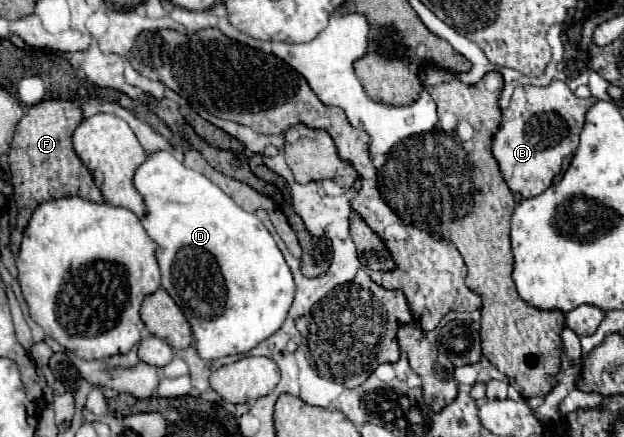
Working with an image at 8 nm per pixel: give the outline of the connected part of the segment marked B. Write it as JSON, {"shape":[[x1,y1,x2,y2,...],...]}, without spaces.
{"shape":[[553,79,545,87,533,87,533,85,519,85,511,97,511,103,507,111,503,111,503,123,499,131,493,137,493,155,501,167,501,175,507,181,509,189,513,193,521,193,523,199,541,195,551,181,561,173,563,161,575,153,579,145,579,133,583,129,585,113,593,105,593,97,579,99,573,95,573,91,567,87,565,81]]}

